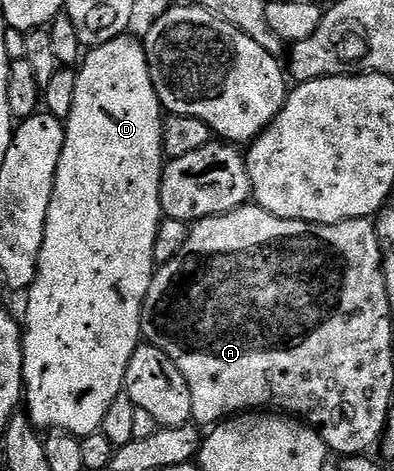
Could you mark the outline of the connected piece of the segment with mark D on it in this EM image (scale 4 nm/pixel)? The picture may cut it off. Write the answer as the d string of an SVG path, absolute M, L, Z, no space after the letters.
M127 33L108 41L104 45L87 50L80 66L77 68L76 101L72 105L72 113L64 120L66 140L60 157L60 165L56 169L56 185L52 189L52 201L48 205L48 221L44 229L44 245L40 249L40 261L34 283L28 288L26 299L26 319L22 329L24 345L24 411L29 415L34 426L50 431L67 431L70 435L85 437L101 432L104 413L108 413L108 405L123 394L126 386L126 370L128 361L132 361L132 353L143 342L142 333L142 298L148 293L148 285L152 285L152 277L156 270L154 250L156 249L156 233L164 218L160 205L160 181L164 166L162 149L162 128L164 126L164 108L156 97L156 89L152 85L150 70L146 64L146 48L141 38L133 39Z

